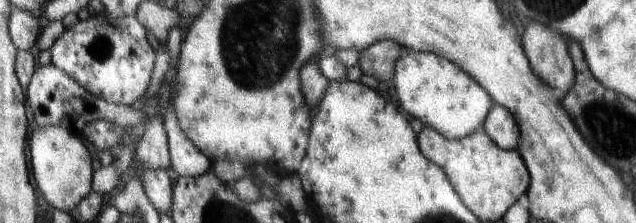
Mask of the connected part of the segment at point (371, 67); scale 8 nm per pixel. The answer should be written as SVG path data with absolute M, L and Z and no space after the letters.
M381 40L366 47L361 51L358 60L362 73L372 75L379 82L386 81L391 84L401 48L401 45L393 40Z

